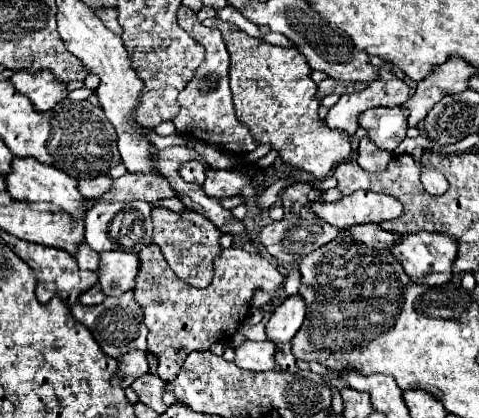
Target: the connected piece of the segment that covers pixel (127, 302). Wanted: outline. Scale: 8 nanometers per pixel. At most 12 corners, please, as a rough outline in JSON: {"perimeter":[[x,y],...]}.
{"perimeter":[[133,293],[71,307],[105,355],[147,351]]}

